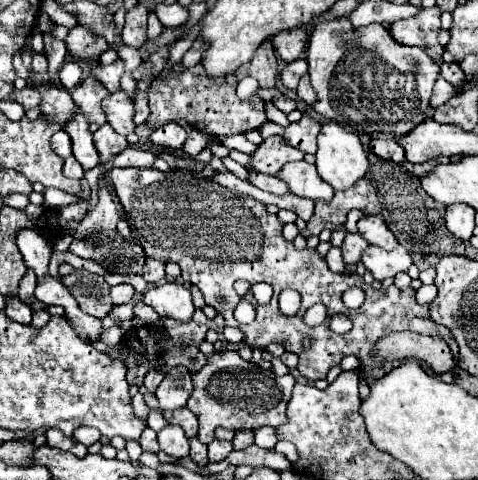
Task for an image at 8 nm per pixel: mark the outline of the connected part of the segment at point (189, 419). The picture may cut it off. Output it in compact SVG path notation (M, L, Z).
M187 407L173 409L173 411L163 411L163 417L165 417L167 423L183 427L187 437L195 437L197 435L197 417Z

